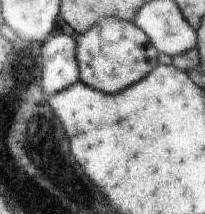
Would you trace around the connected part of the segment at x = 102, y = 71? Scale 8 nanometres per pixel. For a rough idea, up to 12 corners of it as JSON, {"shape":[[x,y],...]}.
{"shape":[[101,17],[75,35],[80,81],[119,94],[158,50],[131,21]]}

